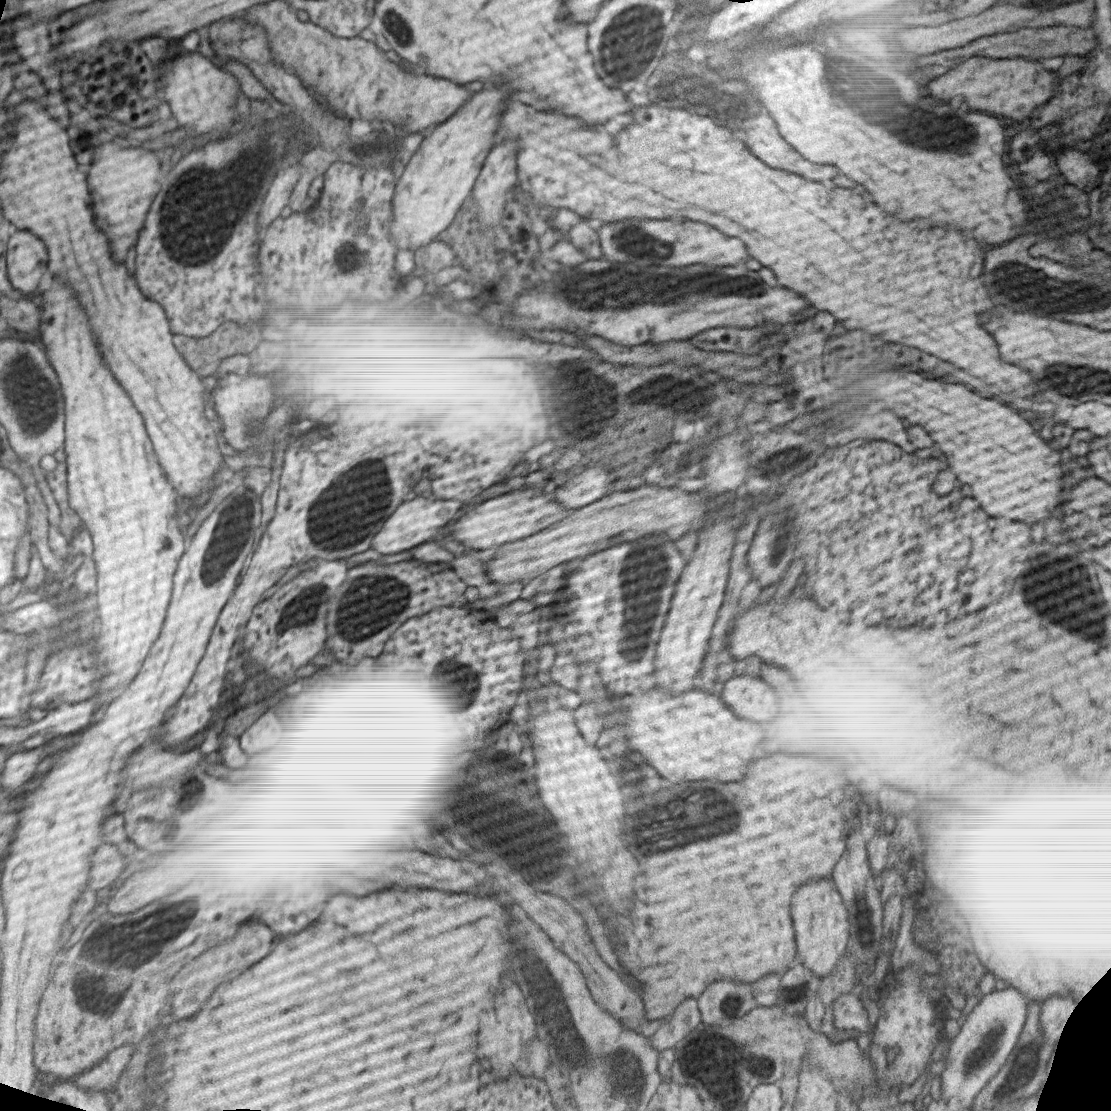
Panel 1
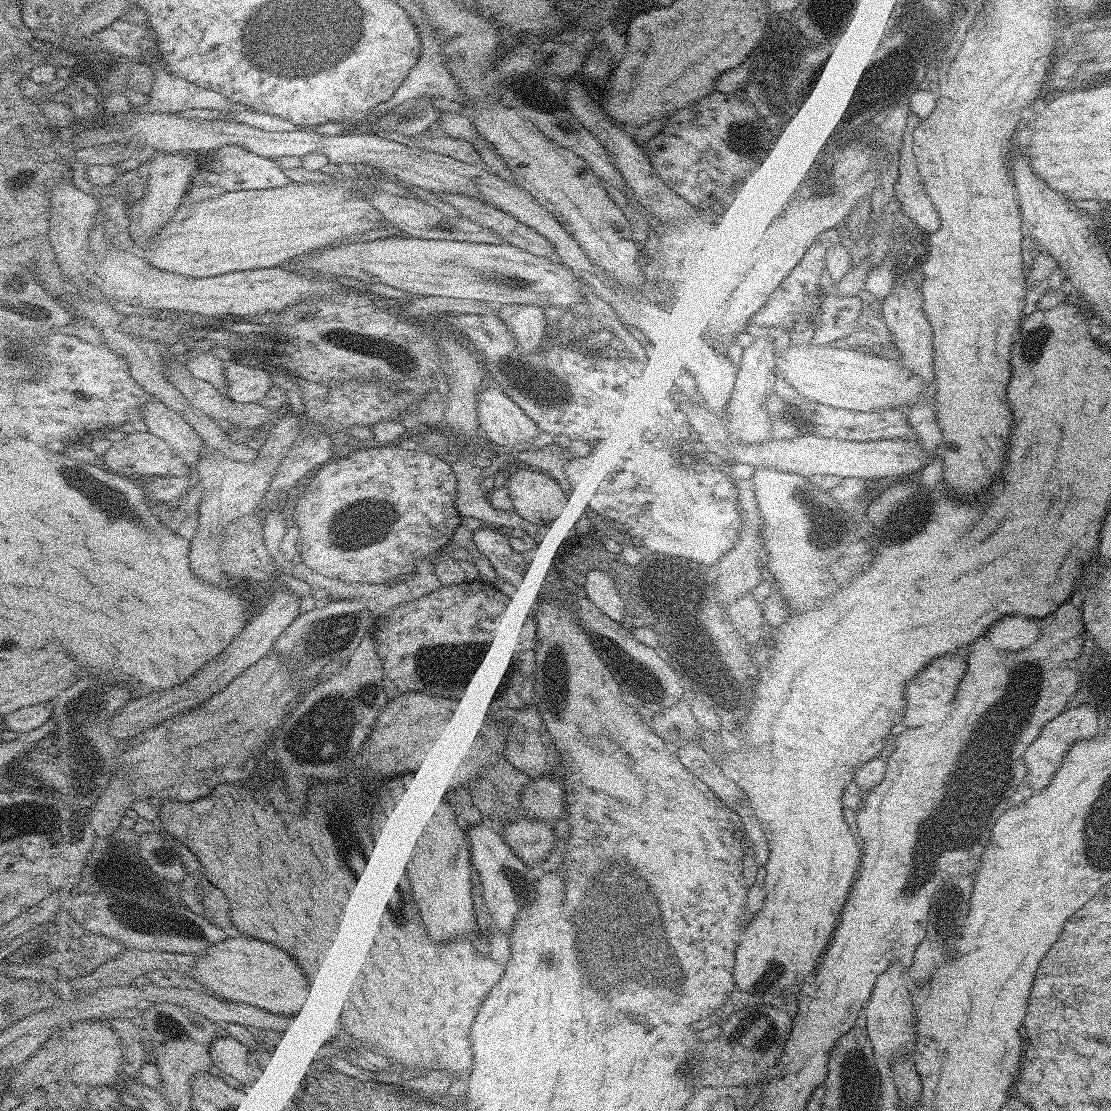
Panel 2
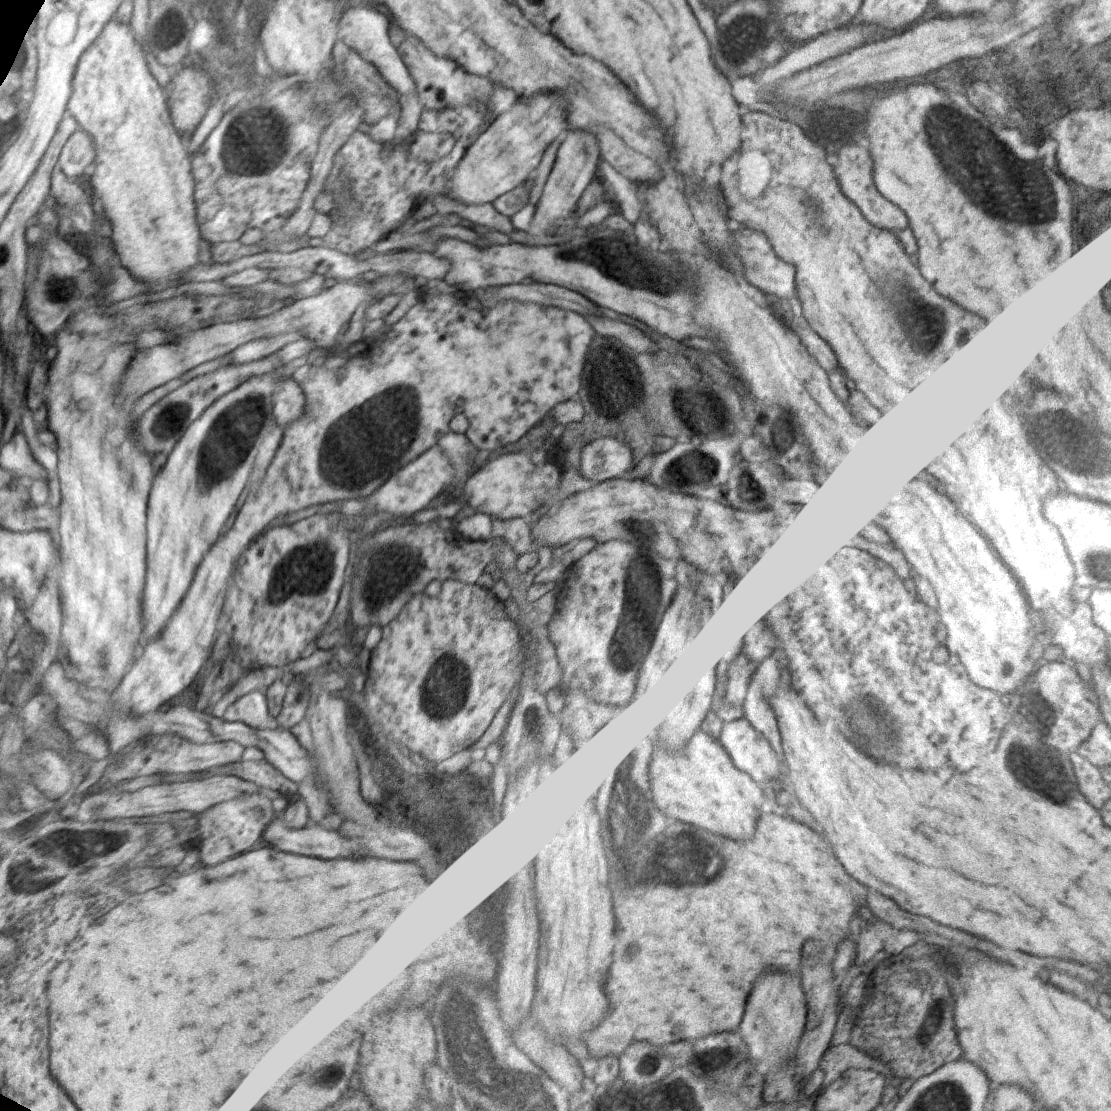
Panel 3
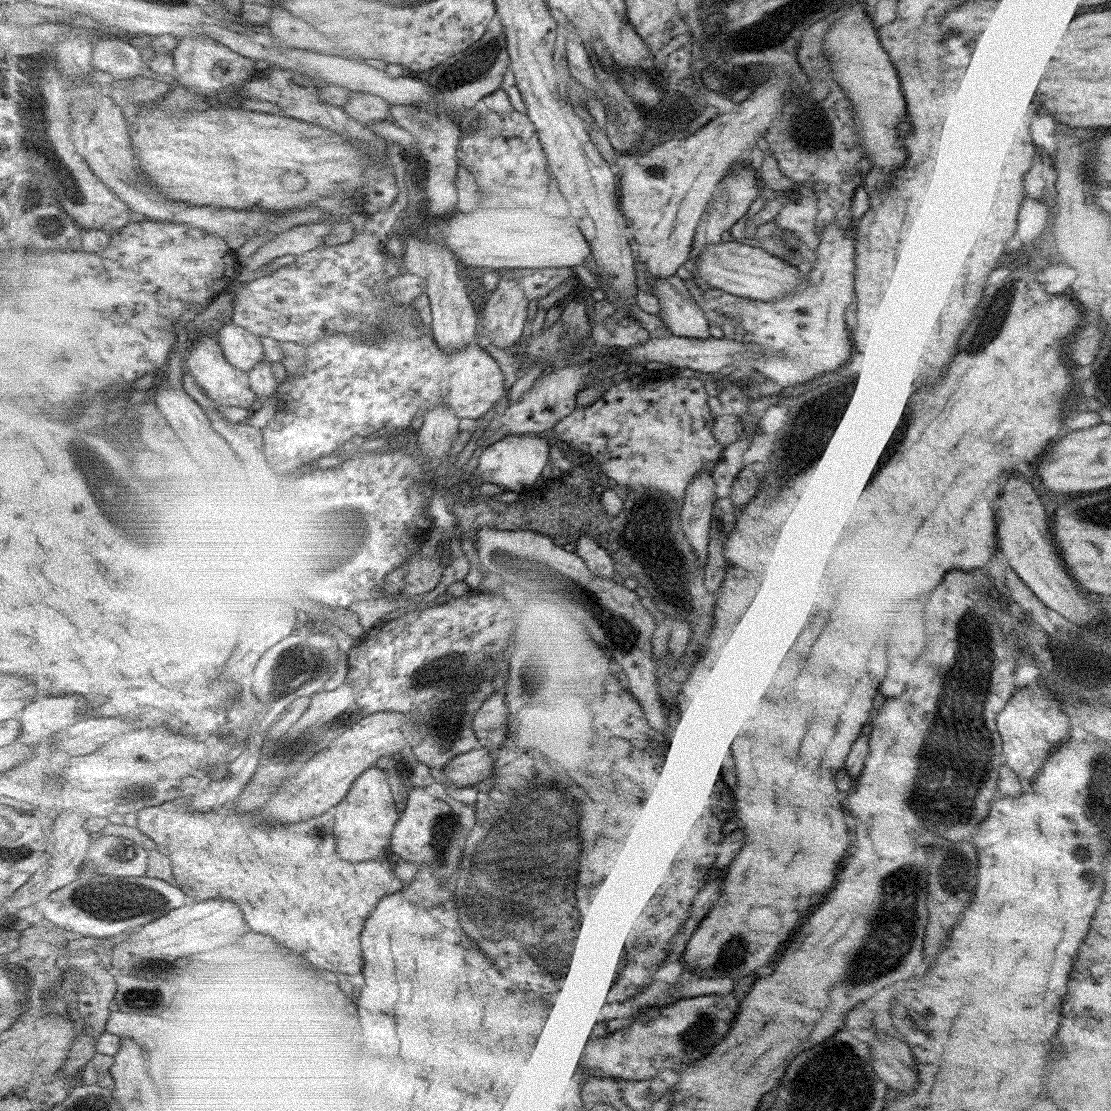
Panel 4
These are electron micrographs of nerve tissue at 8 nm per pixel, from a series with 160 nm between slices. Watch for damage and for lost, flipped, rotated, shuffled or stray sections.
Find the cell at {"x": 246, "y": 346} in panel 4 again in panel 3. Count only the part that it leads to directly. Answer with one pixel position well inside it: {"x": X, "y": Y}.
{"x": 252, "y": 707}

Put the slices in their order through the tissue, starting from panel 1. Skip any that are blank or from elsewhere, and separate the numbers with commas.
1, 3, 2, 4

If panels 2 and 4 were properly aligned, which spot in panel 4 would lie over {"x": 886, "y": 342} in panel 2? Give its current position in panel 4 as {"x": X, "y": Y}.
{"x": 823, "y": 251}

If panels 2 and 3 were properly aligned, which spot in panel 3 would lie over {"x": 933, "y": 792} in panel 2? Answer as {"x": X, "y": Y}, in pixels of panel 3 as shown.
{"x": 870, "y": 330}

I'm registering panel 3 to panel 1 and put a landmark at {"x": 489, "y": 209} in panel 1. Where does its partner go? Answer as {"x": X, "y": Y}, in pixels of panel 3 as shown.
{"x": 576, "y": 164}

